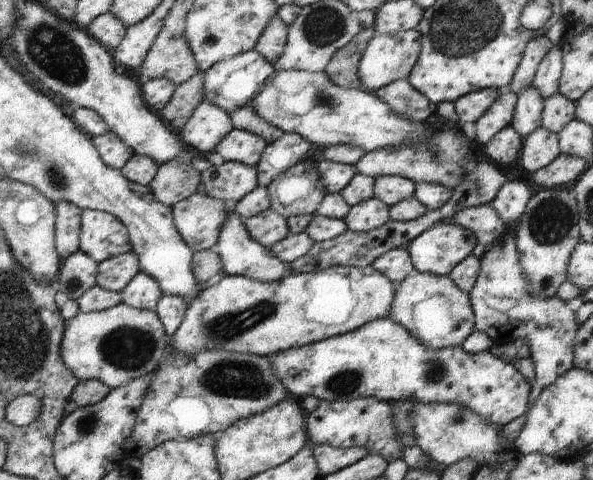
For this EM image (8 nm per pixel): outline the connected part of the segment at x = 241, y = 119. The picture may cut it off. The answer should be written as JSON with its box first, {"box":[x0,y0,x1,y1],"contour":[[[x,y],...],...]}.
{"box":[230,105,284,144],"contour":[[[251,105],[236,108],[230,112],[230,117],[235,129],[256,134],[263,138],[267,144],[279,140],[284,133],[282,130],[279,130],[279,128],[275,128],[273,124],[269,124],[267,120],[263,120],[263,118],[257,114],[257,111],[251,108]]]}

